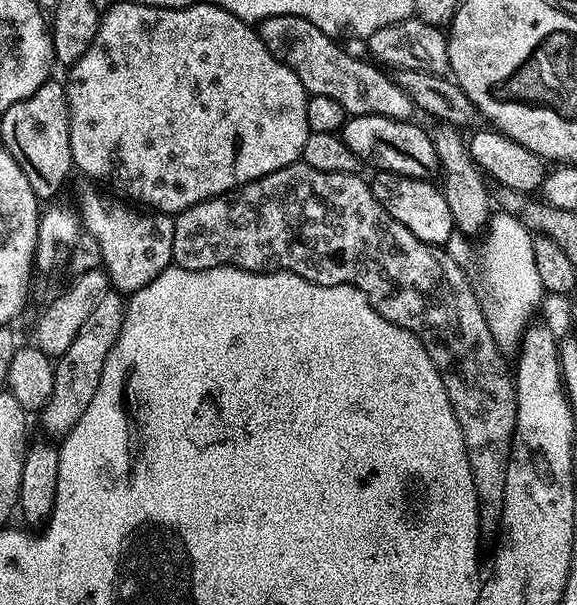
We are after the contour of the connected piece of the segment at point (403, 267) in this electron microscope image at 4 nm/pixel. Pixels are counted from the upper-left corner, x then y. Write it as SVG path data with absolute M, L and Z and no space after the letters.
M298 161L279 169L275 173L267 173L262 179L256 179L250 183L245 183L235 191L229 191L226 195L216 195L214 199L208 199L202 203L191 205L186 211L180 212L174 218L174 247L173 260L176 266L192 271L202 271L212 267L238 267L244 271L260 271L268 273L271 271L290 271L296 275L302 275L307 281L318 283L319 285L343 285L358 287L367 297L367 301L387 321L399 325L403 329L410 331L418 341L427 349L427 357L431 357L431 365L439 373L443 381L443 389L447 389L447 397L451 401L451 409L455 413L455 421L459 421L459 429L463 433L463 445L467 453L467 461L471 465L471 477L475 481L475 493L477 494L477 505L481 508L481 530L489 533L496 532L501 521L500 508L503 505L503 493L505 492L505 470L509 464L509 450L513 444L513 434L515 433L515 421L517 420L517 385L514 372L505 364L506 357L502 349L498 347L491 330L488 329L487 320L480 308L480 301L477 300L473 285L470 283L468 275L463 268L456 263L449 255L444 246L424 243L407 229L407 225L399 225L383 205L375 197L372 186L368 182L364 183L361 175L348 175L347 173L323 173L319 169L311 169L304 161Z

